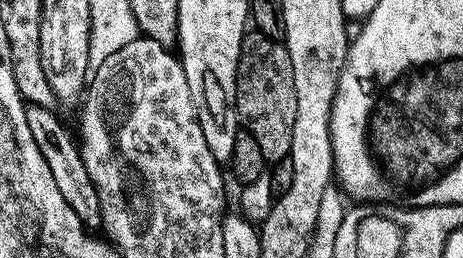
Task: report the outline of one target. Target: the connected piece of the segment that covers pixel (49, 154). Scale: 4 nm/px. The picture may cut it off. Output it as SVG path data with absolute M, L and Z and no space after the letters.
M28 103L24 112L26 113L27 125L30 127L30 133L33 134L34 143L41 150L42 157L45 158L46 165L49 166L50 173L53 174L62 197L66 199L66 203L78 215L84 226L90 229L94 226L98 227L101 224L101 203L98 201L97 190L94 189L86 171L85 162L82 161L79 144L73 132L71 135L63 123L53 114L54 111L51 108Z

